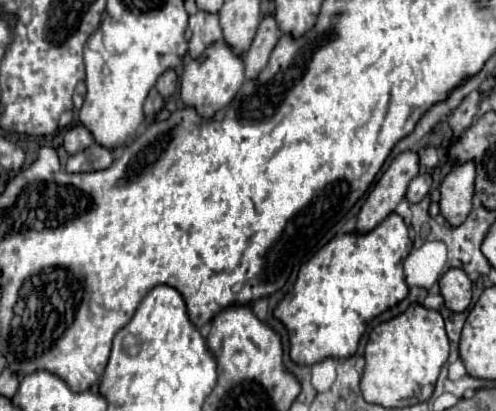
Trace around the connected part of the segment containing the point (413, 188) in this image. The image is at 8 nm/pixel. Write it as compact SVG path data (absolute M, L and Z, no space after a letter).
M419 174L417 178L413 178L413 182L409 184L409 190L407 190L407 200L413 204L421 202L423 196L429 192L431 182L433 182L431 174Z

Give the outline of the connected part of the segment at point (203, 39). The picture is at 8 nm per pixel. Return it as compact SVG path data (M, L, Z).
M197 10L193 16L189 16L189 28L193 32L193 38L189 42L189 56L199 58L209 42L217 42L223 38L219 14L209 14L205 10Z

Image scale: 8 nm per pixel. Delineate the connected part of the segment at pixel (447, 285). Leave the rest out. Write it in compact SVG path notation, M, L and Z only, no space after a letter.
M449 268L439 280L439 288L451 312L463 312L471 304L471 280L461 268Z

